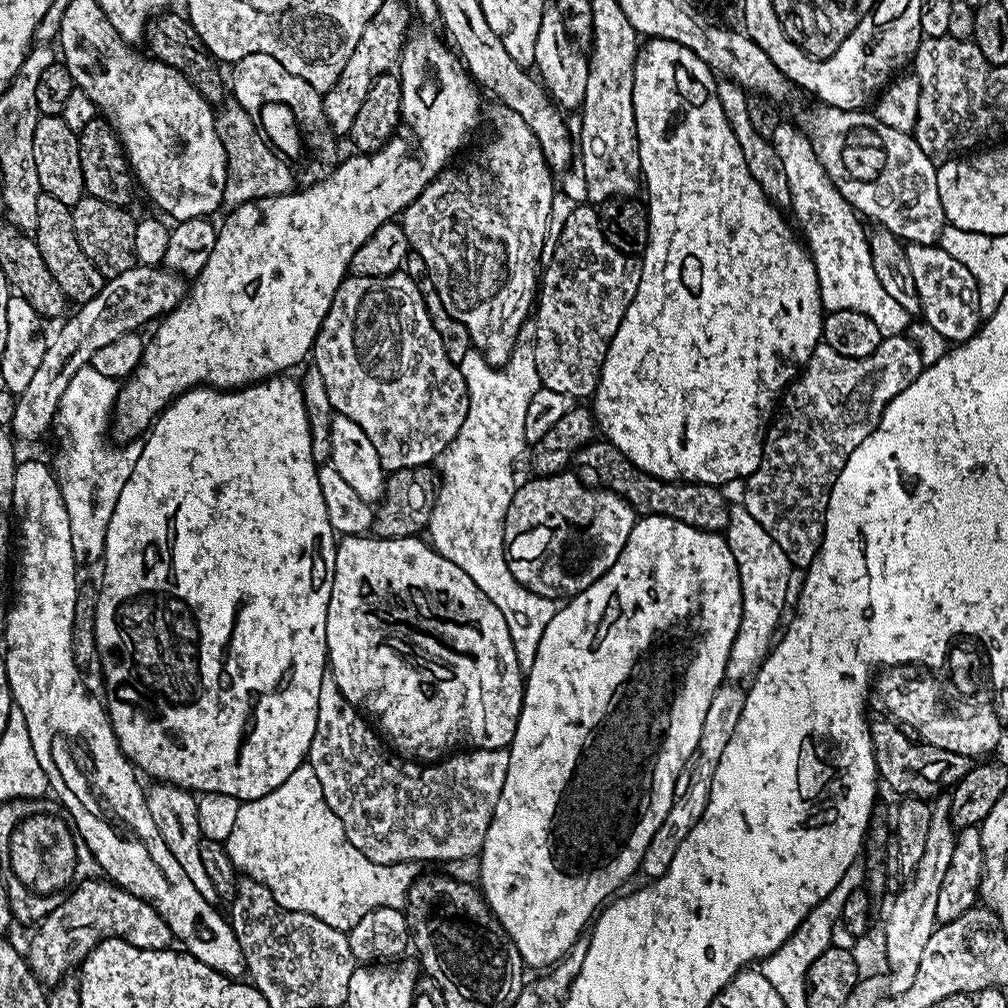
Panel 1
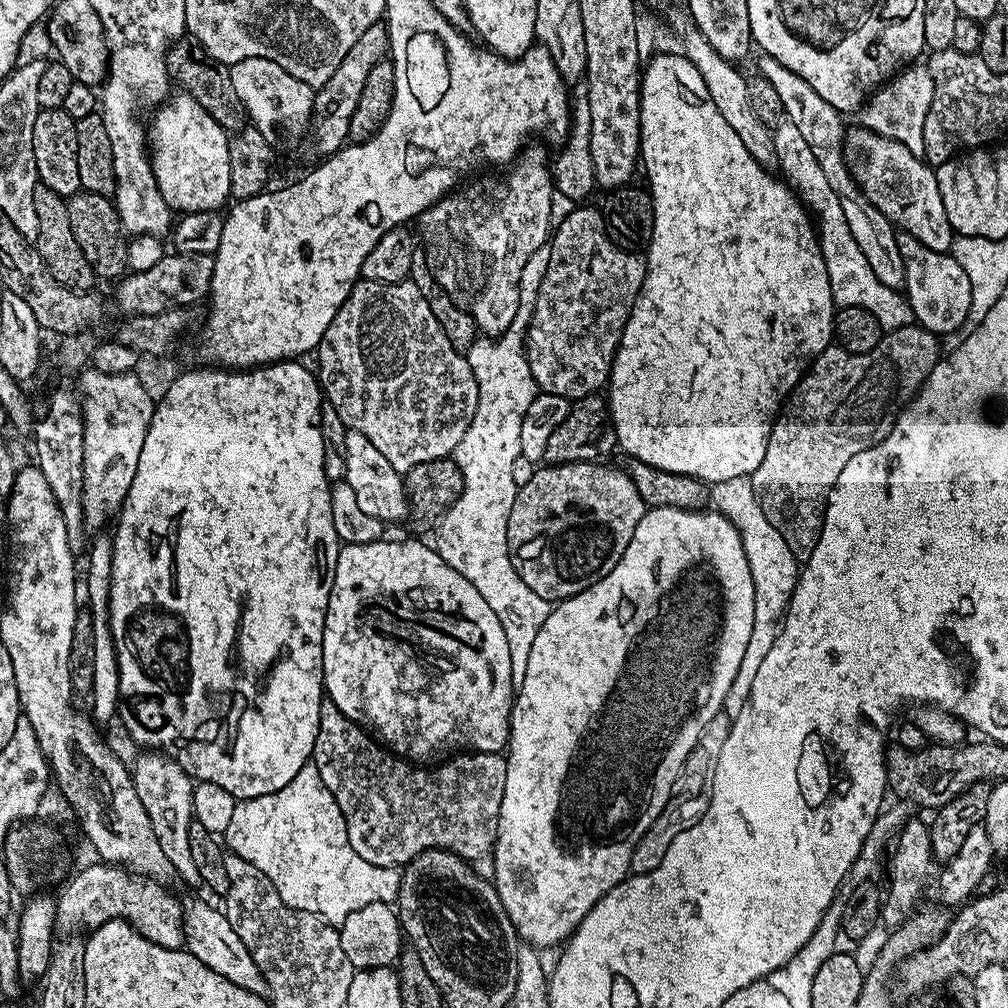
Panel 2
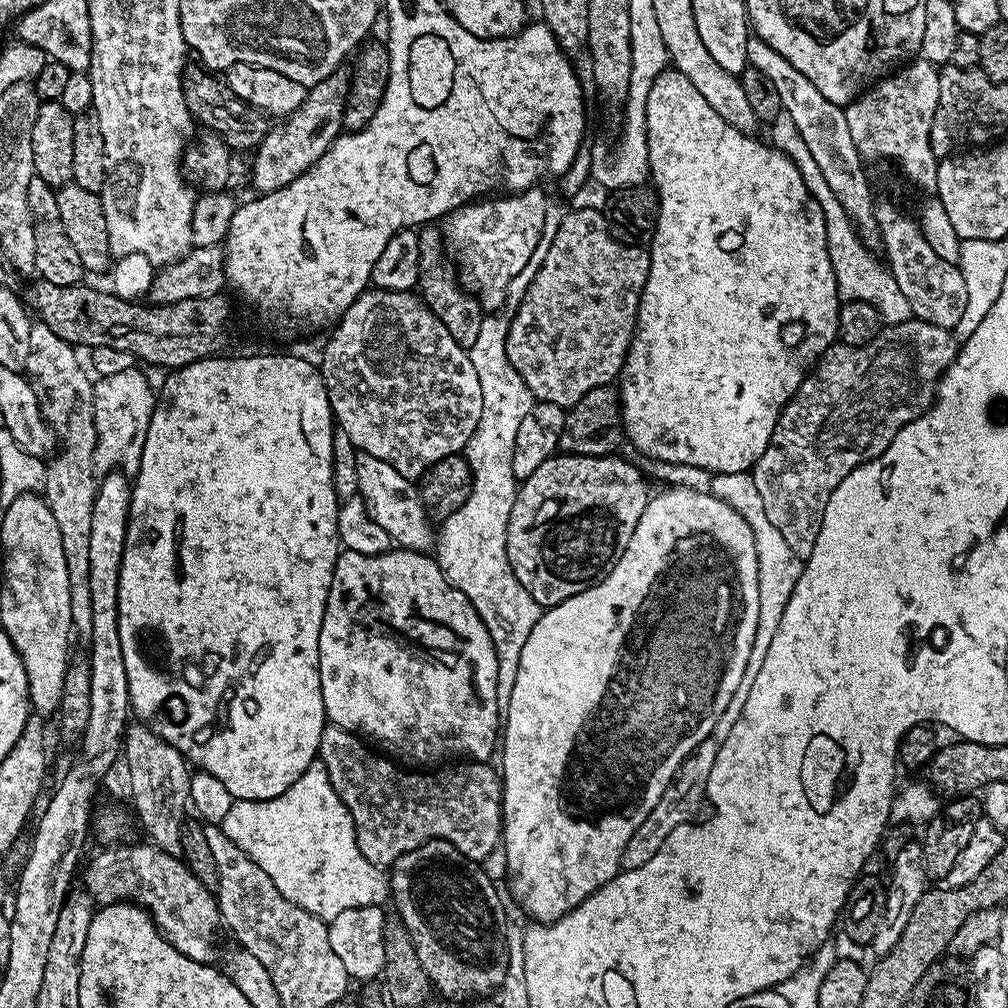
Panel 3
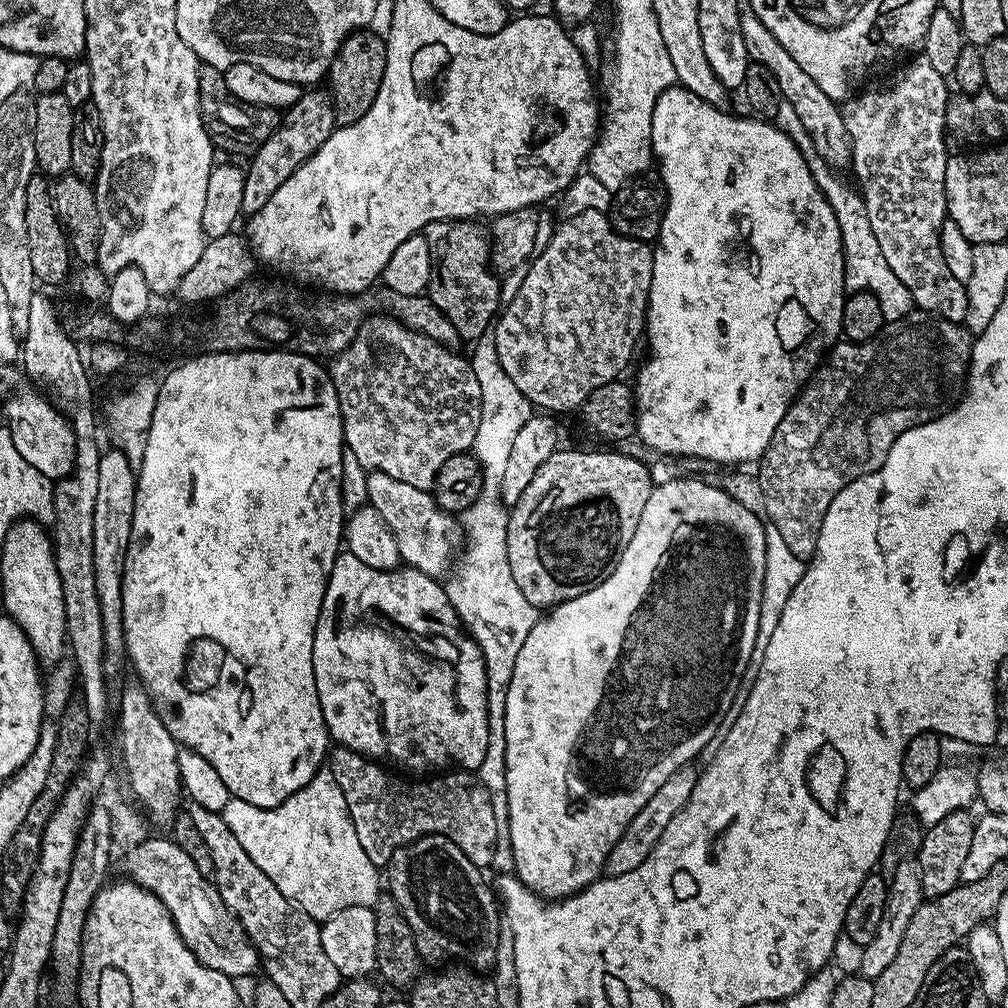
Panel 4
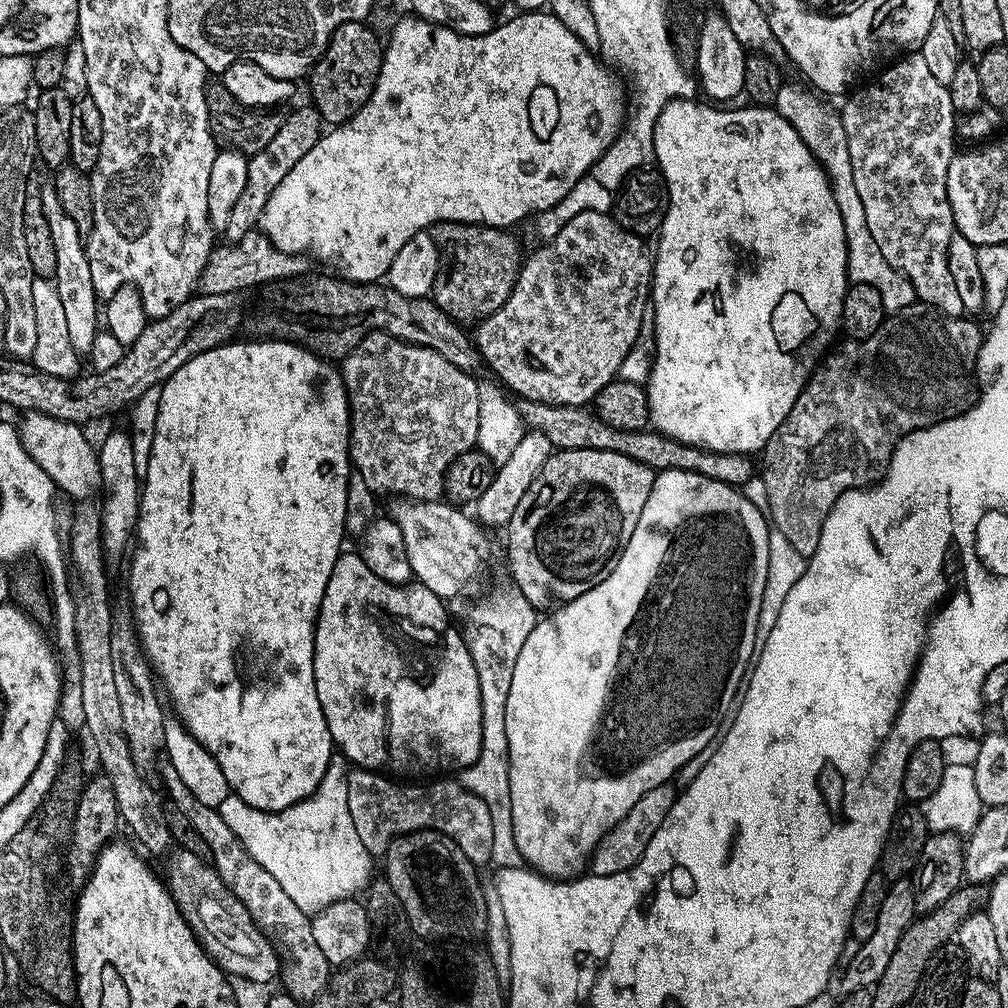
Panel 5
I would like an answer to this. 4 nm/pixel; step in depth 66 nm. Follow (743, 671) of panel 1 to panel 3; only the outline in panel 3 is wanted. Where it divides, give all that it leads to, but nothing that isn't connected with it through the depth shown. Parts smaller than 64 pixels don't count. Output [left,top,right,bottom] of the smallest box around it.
[706,471,804,674]

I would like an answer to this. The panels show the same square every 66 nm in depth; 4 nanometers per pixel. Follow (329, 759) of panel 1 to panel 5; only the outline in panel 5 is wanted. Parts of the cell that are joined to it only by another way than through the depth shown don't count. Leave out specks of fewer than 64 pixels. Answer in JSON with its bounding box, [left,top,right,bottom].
[348,767,494,866]

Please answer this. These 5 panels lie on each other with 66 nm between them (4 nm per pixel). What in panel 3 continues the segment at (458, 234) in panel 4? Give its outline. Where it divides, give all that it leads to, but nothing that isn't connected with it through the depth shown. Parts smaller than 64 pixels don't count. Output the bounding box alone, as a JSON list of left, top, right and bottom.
[418,226,485,350]

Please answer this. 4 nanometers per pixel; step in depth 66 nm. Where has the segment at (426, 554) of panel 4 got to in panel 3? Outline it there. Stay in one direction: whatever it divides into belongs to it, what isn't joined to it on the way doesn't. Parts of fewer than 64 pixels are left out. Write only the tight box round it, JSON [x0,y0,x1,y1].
[357,455,434,552]

